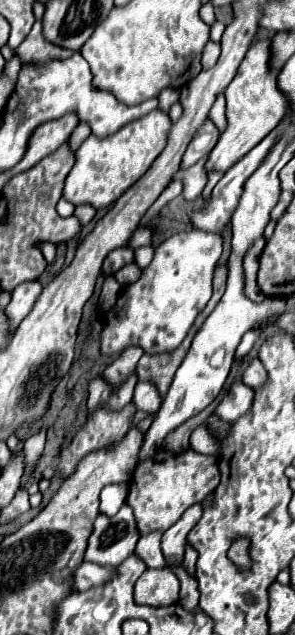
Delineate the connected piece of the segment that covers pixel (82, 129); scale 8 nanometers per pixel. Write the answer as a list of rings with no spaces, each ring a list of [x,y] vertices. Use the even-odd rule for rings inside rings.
[[[78,123],[78,127],[76,127],[76,129],[72,131],[72,135],[70,135],[70,137],[72,137],[72,139],[70,139],[70,141],[72,141],[72,143],[70,143],[70,145],[72,145],[72,151],[76,151],[76,149],[80,147],[80,143],[82,143],[88,135],[90,135],[88,125],[86,125],[86,123]]]

